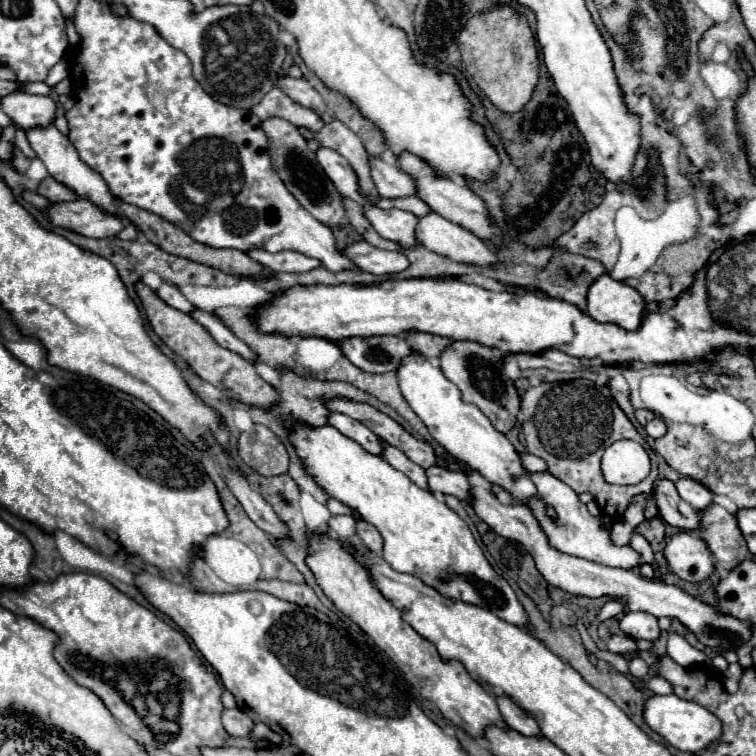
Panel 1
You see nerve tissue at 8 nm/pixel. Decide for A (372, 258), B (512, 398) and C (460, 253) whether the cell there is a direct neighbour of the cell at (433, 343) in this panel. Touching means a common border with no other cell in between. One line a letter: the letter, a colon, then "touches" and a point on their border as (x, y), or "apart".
A: apart
B: touches (442, 349)
C: apart

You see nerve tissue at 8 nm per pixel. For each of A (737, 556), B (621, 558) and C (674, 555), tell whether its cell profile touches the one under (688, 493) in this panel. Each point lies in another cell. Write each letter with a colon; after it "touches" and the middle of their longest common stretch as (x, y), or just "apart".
A: touches (705, 506)
B: apart
C: apart

